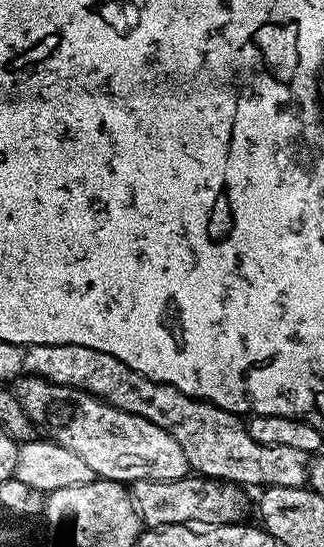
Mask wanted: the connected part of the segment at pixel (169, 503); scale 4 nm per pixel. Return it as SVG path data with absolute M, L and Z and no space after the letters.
M190 474L182 480L135 480L128 485L129 498L135 514L145 528L162 528L172 524L192 524L208 526L211 524L239 524L246 519L249 496L244 487L232 484L230 480L210 480L208 476Z

